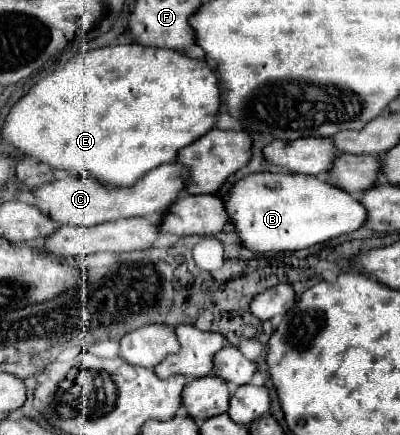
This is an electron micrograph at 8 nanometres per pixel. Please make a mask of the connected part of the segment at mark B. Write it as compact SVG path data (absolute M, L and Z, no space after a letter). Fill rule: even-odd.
M254 173L232 187L224 205L242 243L260 253L306 249L338 235L352 233L368 219L358 197L314 175Z

